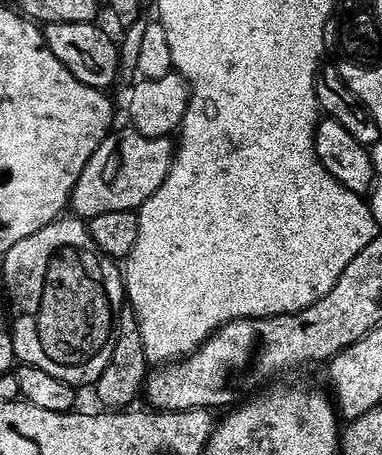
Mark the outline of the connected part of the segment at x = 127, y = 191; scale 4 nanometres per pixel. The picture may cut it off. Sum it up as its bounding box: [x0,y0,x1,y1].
[67,129,174,220]

